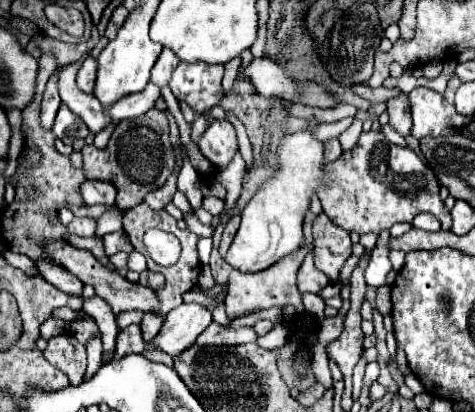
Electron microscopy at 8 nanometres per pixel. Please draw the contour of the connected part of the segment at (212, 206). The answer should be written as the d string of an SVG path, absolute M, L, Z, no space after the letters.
M208 196L203 198L202 208L211 213L213 216L217 216L223 213L224 211L224 200Z

